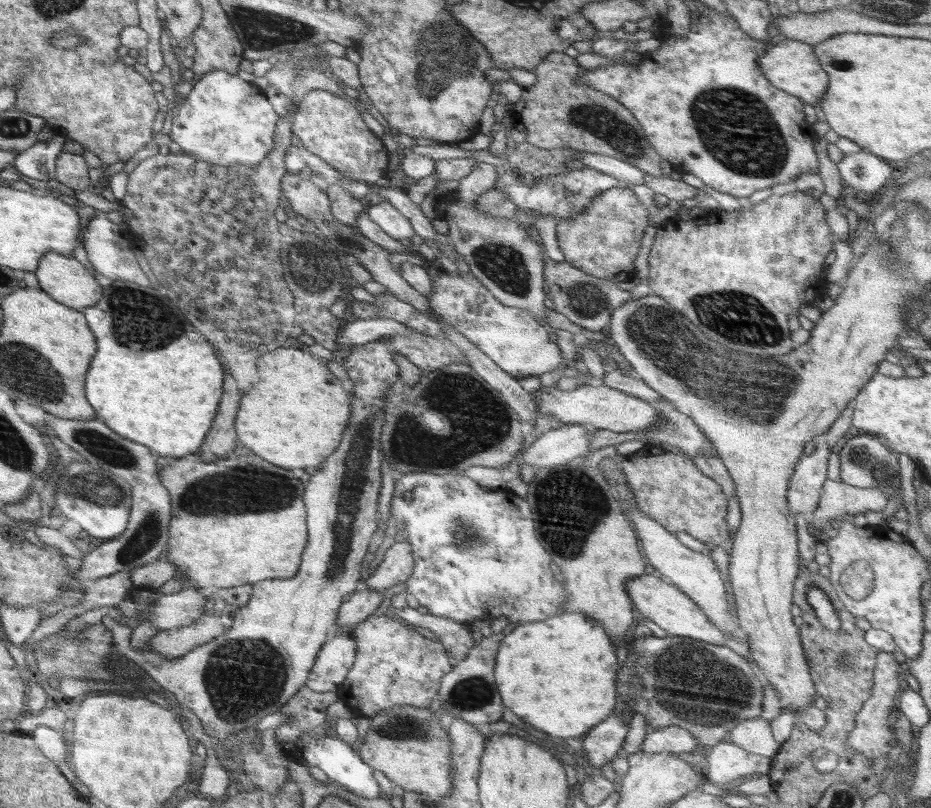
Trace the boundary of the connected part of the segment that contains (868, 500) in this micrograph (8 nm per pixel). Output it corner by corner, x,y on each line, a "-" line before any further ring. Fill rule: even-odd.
827,479
818,506
808,516
813,535
824,539
829,535
828,523
845,514
860,514
867,510
882,511
888,507
888,496
878,488
858,488

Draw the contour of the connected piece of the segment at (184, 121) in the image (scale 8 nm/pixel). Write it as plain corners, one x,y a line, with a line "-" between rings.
213,70
197,79
195,85
181,99
174,113
169,136
181,146
184,153
190,153
210,164
234,164
246,167
258,166
275,148
275,128
279,122
278,114
272,110
270,102
264,96
264,90
254,86
254,82
244,82
237,74
223,70

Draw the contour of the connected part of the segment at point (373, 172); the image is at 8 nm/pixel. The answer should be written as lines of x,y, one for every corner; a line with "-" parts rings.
314,89
303,96
293,120
295,142
342,171
344,176
372,185
384,176
388,152
380,142
381,138
376,138
368,130
368,125
363,121
364,113
358,114
350,102
336,98
335,93

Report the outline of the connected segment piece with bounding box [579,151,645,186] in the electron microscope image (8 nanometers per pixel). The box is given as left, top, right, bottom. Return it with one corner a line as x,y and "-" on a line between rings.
584,151
579,154
579,160
585,167
599,170
604,174
617,178
621,185
644,185
645,172
643,170
636,168
627,162
622,162
622,160
613,158
612,156
605,156

